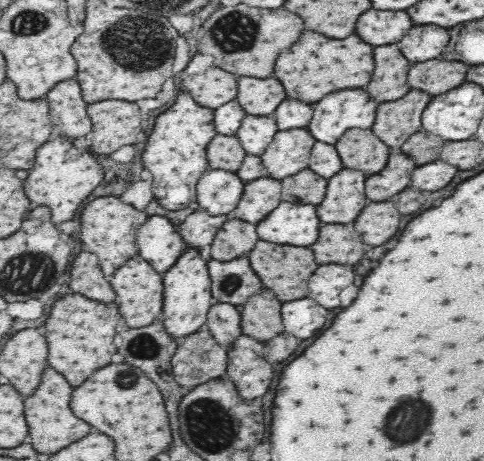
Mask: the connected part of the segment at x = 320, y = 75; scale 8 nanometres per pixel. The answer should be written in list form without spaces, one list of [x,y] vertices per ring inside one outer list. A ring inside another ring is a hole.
[[[304,32],[292,48],[284,50],[274,66],[274,76],[282,82],[290,98],[298,100],[320,100],[330,92],[344,88],[362,88],[370,82],[374,72],[370,44],[362,42],[356,34],[344,40],[332,40],[318,32]]]

